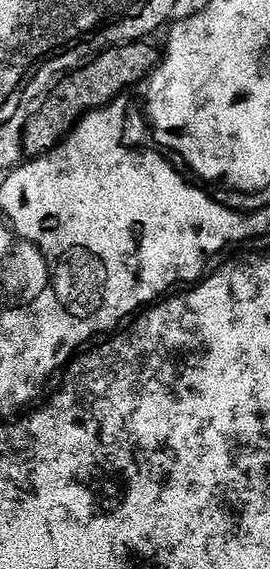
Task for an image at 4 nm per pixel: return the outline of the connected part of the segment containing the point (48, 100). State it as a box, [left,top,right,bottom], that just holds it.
[21,40,159,158]

